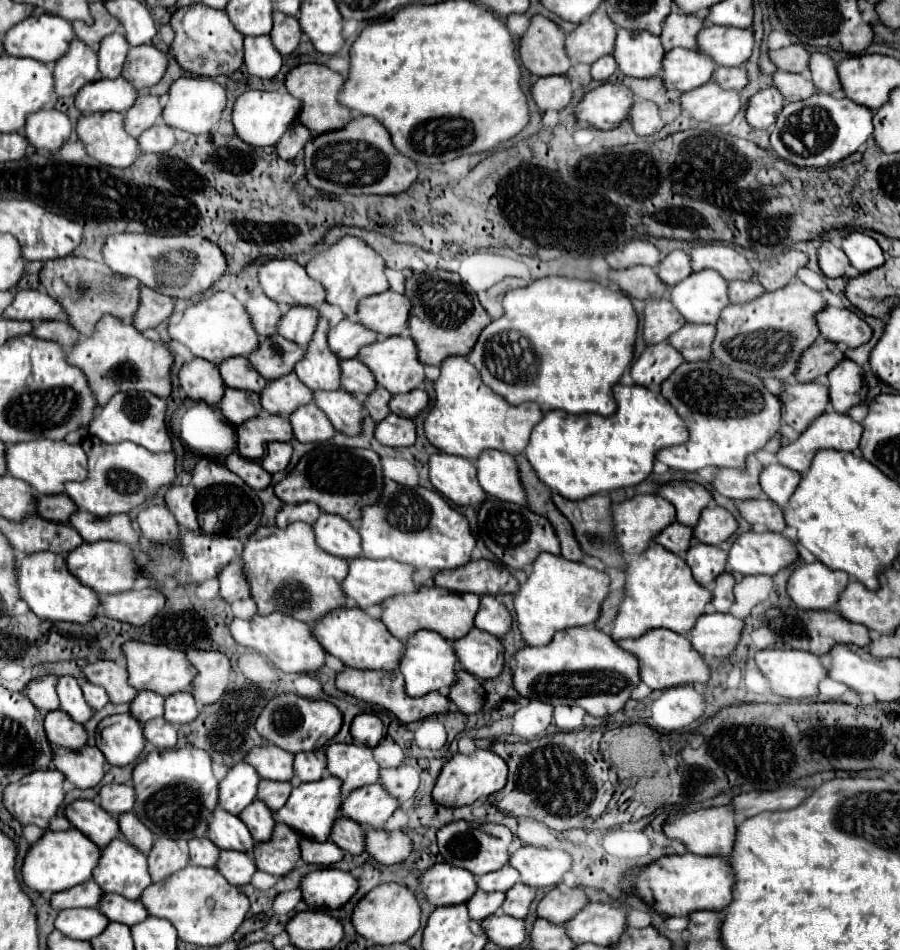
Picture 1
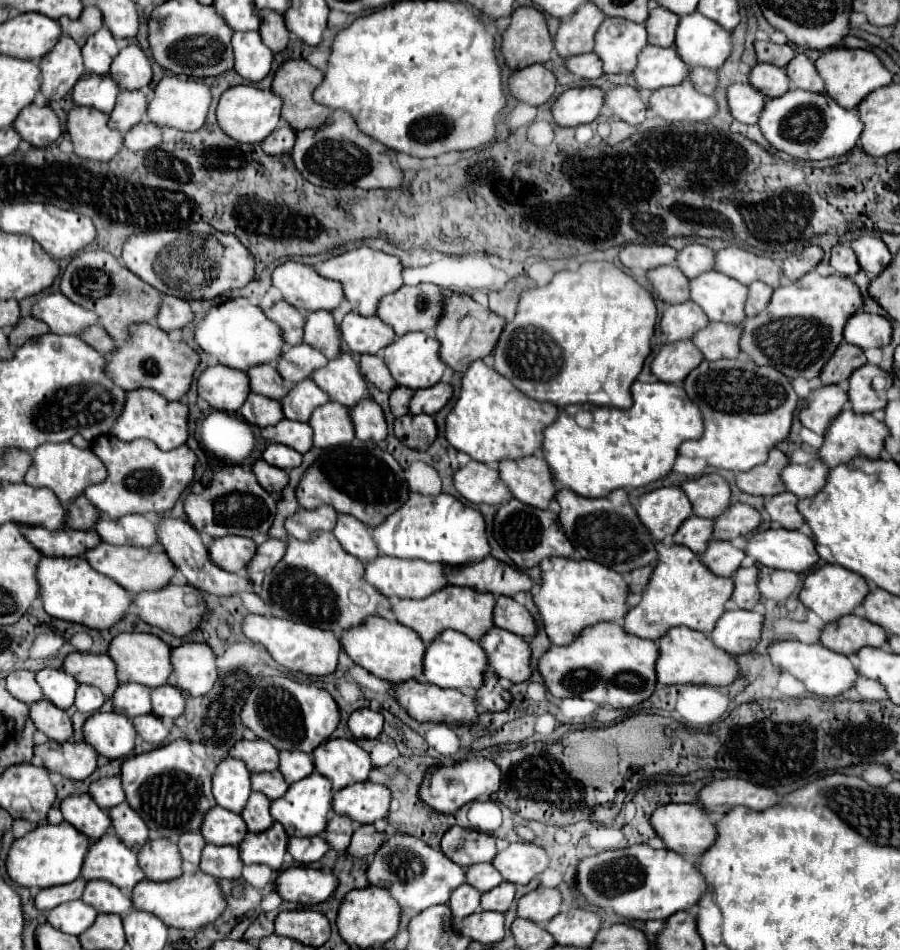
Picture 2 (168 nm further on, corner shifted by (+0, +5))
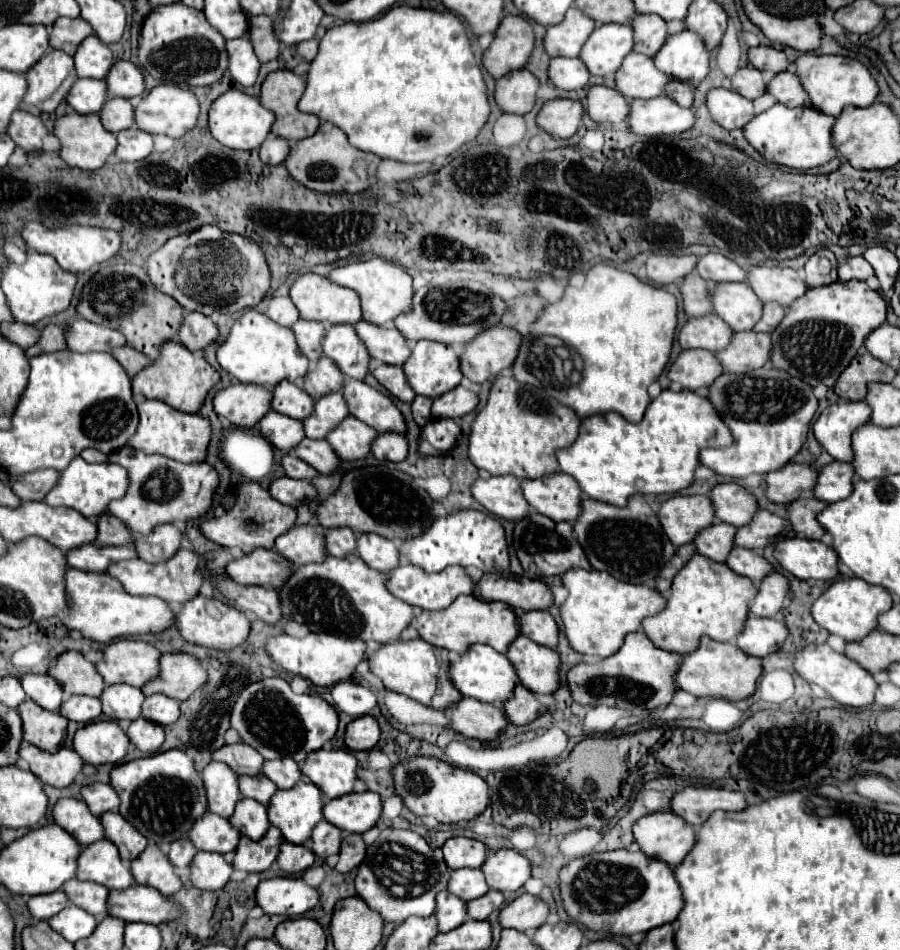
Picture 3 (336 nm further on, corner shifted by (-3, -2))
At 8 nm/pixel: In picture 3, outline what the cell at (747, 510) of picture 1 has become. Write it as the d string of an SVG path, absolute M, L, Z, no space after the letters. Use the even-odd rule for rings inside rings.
M798 498L792 504L788 504L786 520L792 524L796 534L804 534L810 540L818 540L824 534L824 528L818 524L816 514L826 504L816 498Z

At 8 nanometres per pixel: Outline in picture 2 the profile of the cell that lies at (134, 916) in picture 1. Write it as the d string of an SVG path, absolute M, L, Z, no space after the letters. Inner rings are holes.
M105 879L87 881L81 901L95 907L99 913L117 913L119 915L133 907L131 899L121 889L113 887L113 883L105 881Z

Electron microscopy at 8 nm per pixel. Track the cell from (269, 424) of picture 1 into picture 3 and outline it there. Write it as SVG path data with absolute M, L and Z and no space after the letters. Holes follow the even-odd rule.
M304 438L294 450L294 456L308 462L312 468L316 468L320 474L330 474L338 466L338 456L334 454L332 446L326 440L310 440Z

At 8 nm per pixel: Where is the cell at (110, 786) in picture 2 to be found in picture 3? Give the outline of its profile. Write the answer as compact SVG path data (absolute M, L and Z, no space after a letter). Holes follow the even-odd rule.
M88 784L82 788L82 798L96 816L102 816L104 812L118 812L120 808L120 798L110 784Z

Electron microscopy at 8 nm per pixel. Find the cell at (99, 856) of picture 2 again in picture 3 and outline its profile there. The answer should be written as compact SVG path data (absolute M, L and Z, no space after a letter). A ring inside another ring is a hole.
M98 840L82 850L76 878L98 882L110 890L126 890L134 884L130 868L120 860L116 846L108 840Z

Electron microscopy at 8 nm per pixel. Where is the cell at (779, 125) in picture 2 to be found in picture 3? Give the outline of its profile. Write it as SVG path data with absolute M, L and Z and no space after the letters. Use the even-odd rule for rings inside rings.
M774 104L766 112L758 114L744 126L744 134L748 142L770 162L796 168L796 170L808 170L822 164L828 164L830 160L838 158L838 150L832 142L832 126L836 118L826 116L814 106L798 106L788 108L784 104Z

